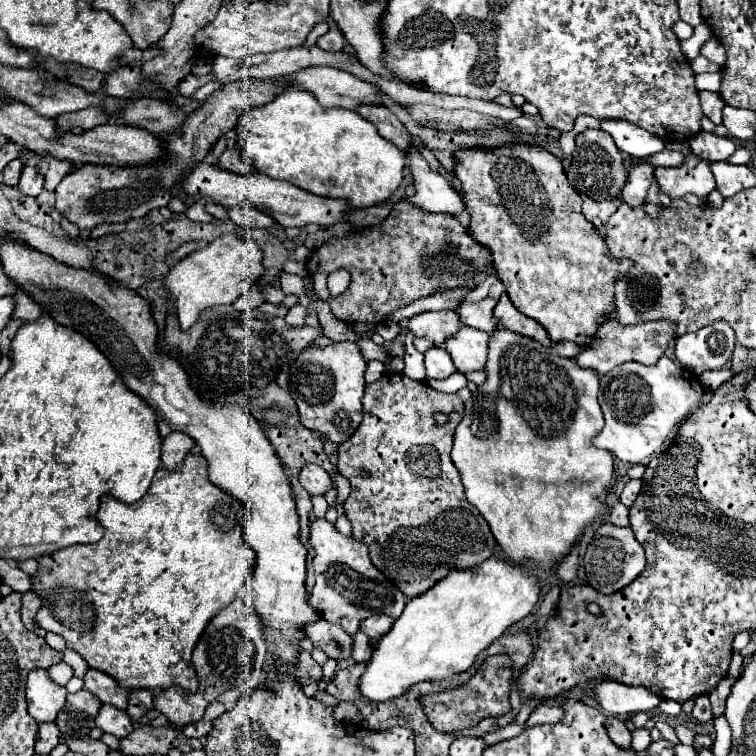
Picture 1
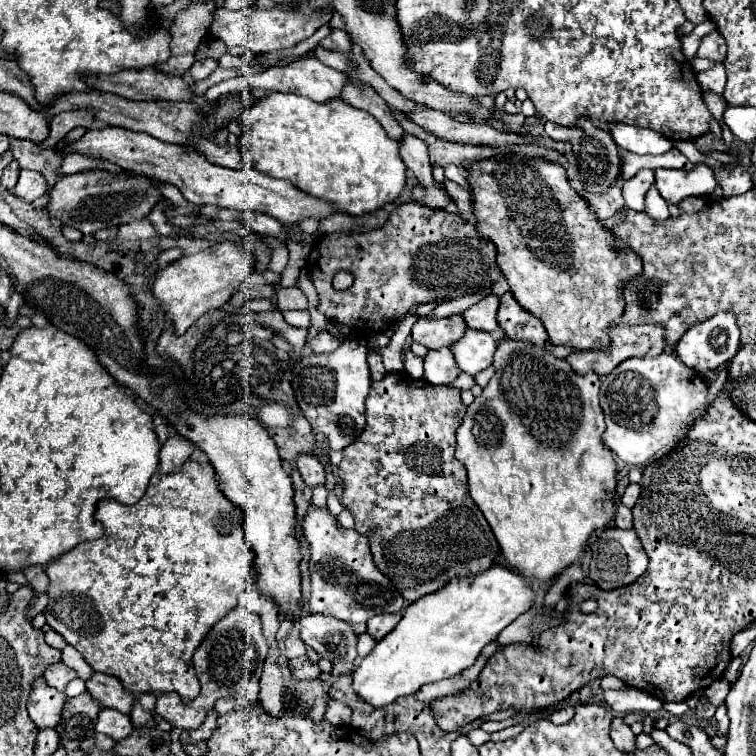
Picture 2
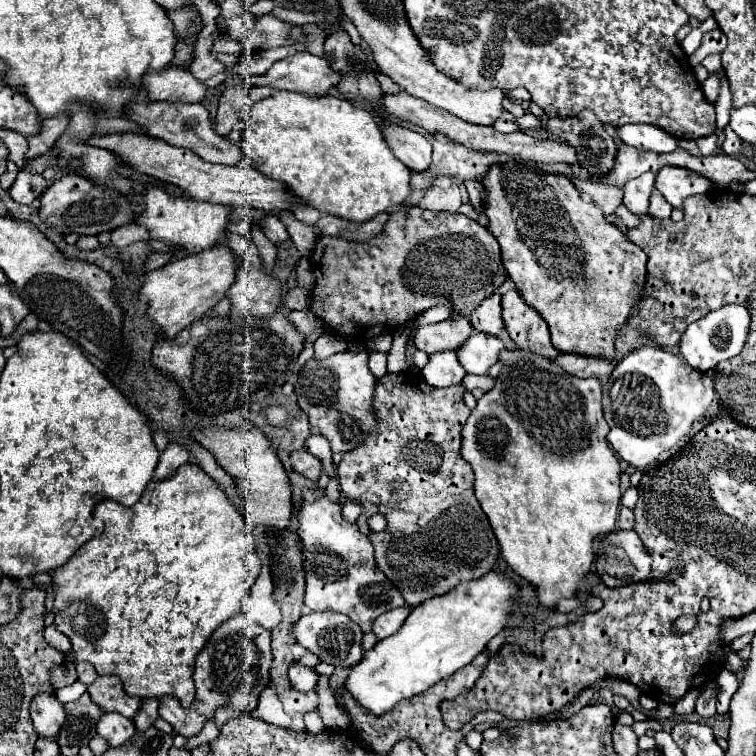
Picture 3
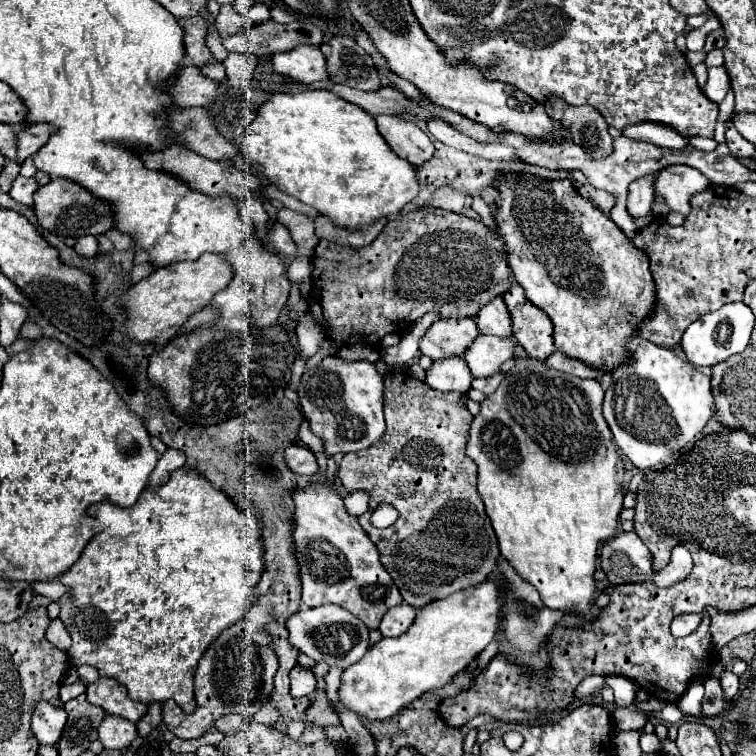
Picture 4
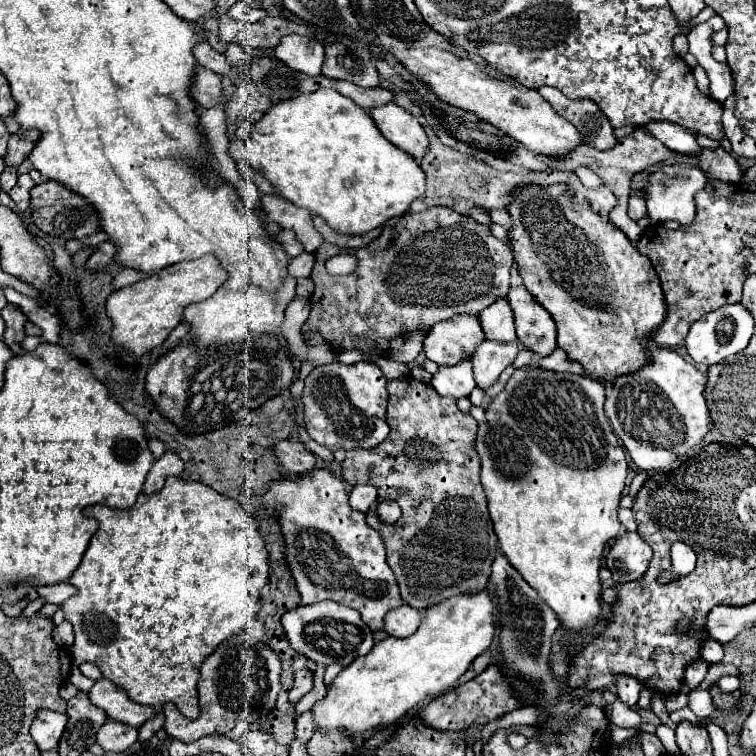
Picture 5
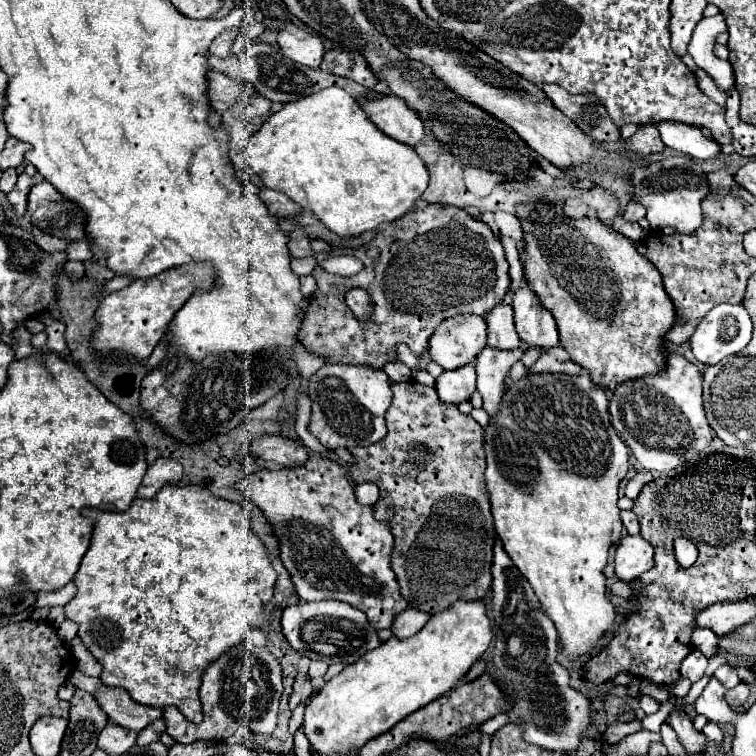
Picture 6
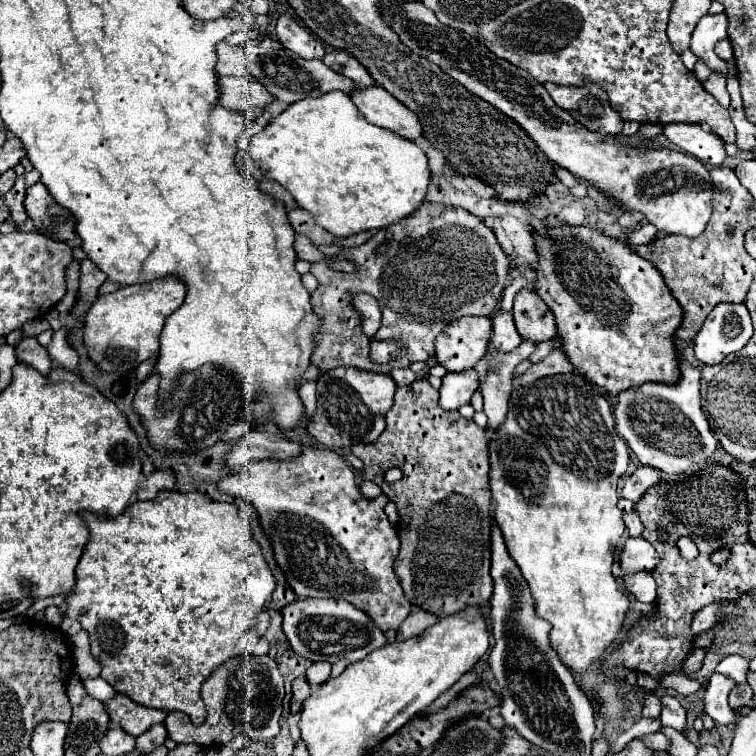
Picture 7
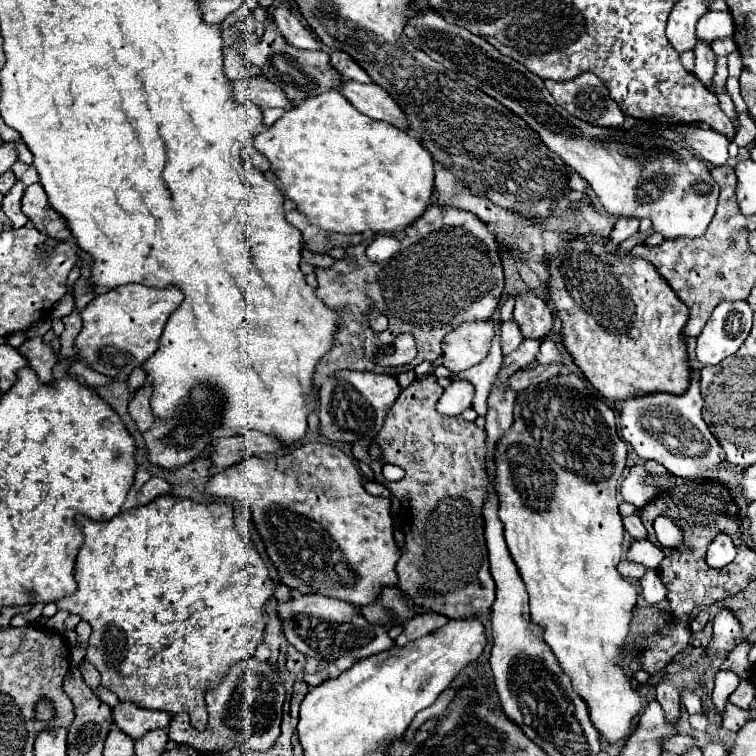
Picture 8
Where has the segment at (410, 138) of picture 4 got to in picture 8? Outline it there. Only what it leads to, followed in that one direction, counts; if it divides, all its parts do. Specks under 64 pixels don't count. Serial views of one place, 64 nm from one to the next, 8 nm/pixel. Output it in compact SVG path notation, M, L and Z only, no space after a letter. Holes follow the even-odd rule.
M348 80L348 84L344 84L340 92L368 118L388 122L404 132L410 128L408 118L396 104L396 100L392 100L392 96L388 96L388 92L384 92L384 88L380 88L378 84L358 84Z

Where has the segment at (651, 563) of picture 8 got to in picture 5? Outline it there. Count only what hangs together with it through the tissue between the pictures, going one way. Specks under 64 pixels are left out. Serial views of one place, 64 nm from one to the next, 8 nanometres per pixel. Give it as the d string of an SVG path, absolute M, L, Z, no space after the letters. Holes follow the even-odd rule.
M626 532L614 540L604 556L606 568L612 572L616 584L640 580L652 560L652 548L636 534Z

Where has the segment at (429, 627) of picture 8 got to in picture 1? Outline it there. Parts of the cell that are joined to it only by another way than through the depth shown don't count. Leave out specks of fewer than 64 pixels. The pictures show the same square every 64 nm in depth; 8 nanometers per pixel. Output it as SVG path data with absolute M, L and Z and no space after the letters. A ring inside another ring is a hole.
M376 614L376 616L370 616L360 622L360 632L364 632L368 638L382 638L384 634L388 634L392 624L394 624L394 620L388 620L388 616Z

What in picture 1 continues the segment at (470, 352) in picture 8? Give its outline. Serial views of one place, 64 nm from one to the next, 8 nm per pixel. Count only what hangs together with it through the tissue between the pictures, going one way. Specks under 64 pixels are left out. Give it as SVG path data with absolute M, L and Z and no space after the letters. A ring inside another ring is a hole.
M452 310L422 312L408 320L408 328L418 338L428 338L440 346L448 336L452 336L452 332L456 332L456 328L460 328L460 320Z

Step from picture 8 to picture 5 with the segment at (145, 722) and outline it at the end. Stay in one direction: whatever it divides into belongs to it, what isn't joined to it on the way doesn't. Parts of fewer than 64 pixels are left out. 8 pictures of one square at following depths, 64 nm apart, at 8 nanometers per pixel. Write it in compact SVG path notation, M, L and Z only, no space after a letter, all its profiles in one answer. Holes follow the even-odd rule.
M106 678L94 682L94 686L88 692L88 698L94 706L102 708L112 720L130 724L134 728L138 728L140 724L144 724L148 718L154 716L152 706L142 706L132 702L124 688L116 686Z

